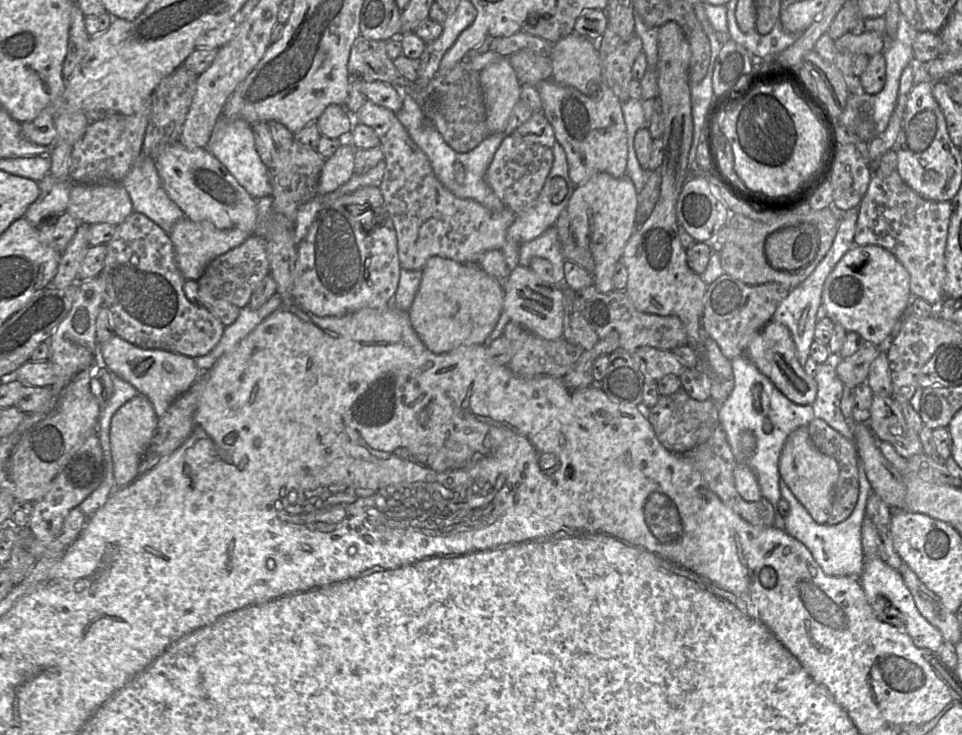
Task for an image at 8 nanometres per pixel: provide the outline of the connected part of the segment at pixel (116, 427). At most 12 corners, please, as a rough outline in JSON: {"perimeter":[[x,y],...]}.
{"perimeter":[[142,394],[110,423],[115,487],[138,476],[158,424]]}

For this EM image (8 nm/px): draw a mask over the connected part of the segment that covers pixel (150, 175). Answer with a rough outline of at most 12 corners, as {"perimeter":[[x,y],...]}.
{"perimeter":[[142,151],[122,184],[168,235],[185,217]]}

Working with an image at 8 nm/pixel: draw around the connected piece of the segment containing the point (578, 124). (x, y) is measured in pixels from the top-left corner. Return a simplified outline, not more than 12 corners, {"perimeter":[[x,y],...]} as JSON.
{"perimeter":[[553,79],[535,88],[575,186],[627,174],[621,101]]}

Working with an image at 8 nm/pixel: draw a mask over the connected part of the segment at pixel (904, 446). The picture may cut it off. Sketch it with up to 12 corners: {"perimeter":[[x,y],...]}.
{"perimeter":[[873,394],[868,425],[906,459],[923,453],[900,403]]}

